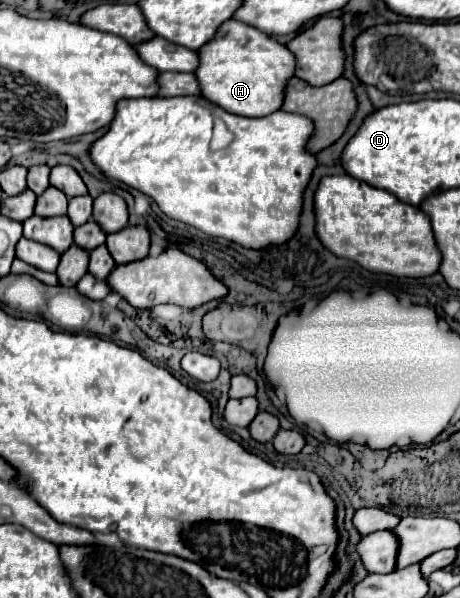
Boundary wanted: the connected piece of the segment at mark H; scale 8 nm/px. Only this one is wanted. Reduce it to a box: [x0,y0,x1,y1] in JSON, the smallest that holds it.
[195,20,295,116]

